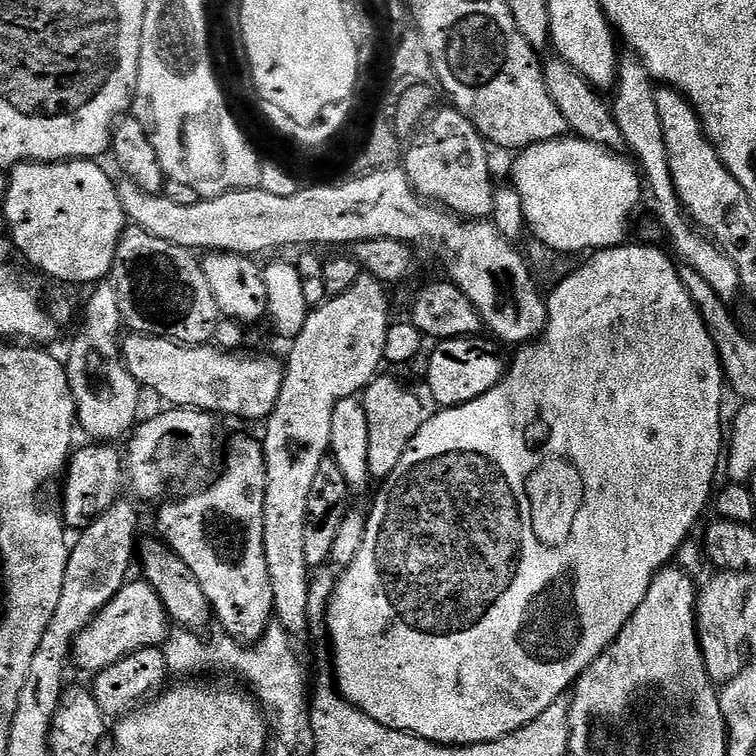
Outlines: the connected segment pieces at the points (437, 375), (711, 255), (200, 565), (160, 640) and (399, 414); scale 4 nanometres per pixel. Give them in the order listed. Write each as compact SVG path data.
M459 336L457 340L441 340L428 360L428 392L441 409L457 408L474 398L482 398L503 378L510 367L509 353L504 353L495 339Z
M624 58L620 61L618 79L614 85L614 93L616 92L614 111L618 130L622 130L624 143L630 152L632 150L631 155L642 173L643 187L647 195L649 192L653 202L656 203L656 214L676 250L675 259L687 268L698 270L698 274L702 274L707 284L718 293L718 298L729 302L735 301L735 296L739 297L742 292L738 266L734 266L731 258L716 245L711 236L701 232L693 224L692 217L688 215L684 204L678 198L678 190L670 174L670 158L666 158L666 138L662 130L662 122L658 119L658 105L654 103L656 93L654 81L639 60L628 59Z
M240 436L228 448L228 461L223 461L222 471L213 479L207 488L201 488L199 492L185 495L183 498L176 498L173 504L159 505L160 508L160 532L164 544L176 552L178 558L186 562L194 575L198 578L199 585L209 602L212 615L216 622L220 622L219 627L234 639L239 640L245 646L251 646L256 641L264 637L264 632L269 624L273 623L274 613L274 586L270 586L270 570L266 570L266 538L264 537L264 507L266 506L266 458L264 457L264 446L259 439L252 436Z
M143 578L128 582L72 642L71 663L95 674L114 666L130 653L163 645L170 635L170 617L163 600Z
M377 375L362 392L366 420L369 422L369 474L376 482L383 482L387 476L394 474L394 466L398 466L402 454L406 454L406 446L418 434L426 419L424 404L396 376Z

